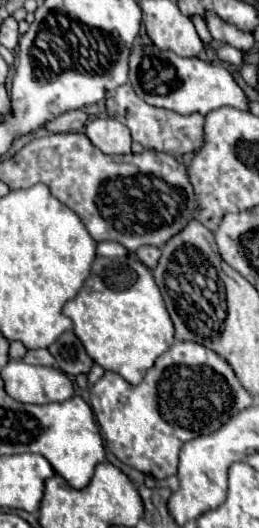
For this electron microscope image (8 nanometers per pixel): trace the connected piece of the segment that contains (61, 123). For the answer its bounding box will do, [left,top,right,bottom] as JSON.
[43,111,87,133]

